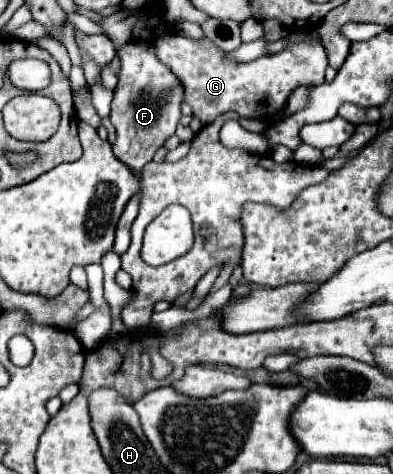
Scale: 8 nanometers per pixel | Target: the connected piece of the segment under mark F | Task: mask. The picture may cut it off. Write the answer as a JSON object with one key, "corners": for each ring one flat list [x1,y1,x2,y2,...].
{"corners":[[127,43,117,55,121,59,121,73,111,103,111,123,117,131,113,153,133,173,141,173,143,165,153,159,165,139,175,133,181,117,181,85,173,73,157,61,155,47,149,43]]}

